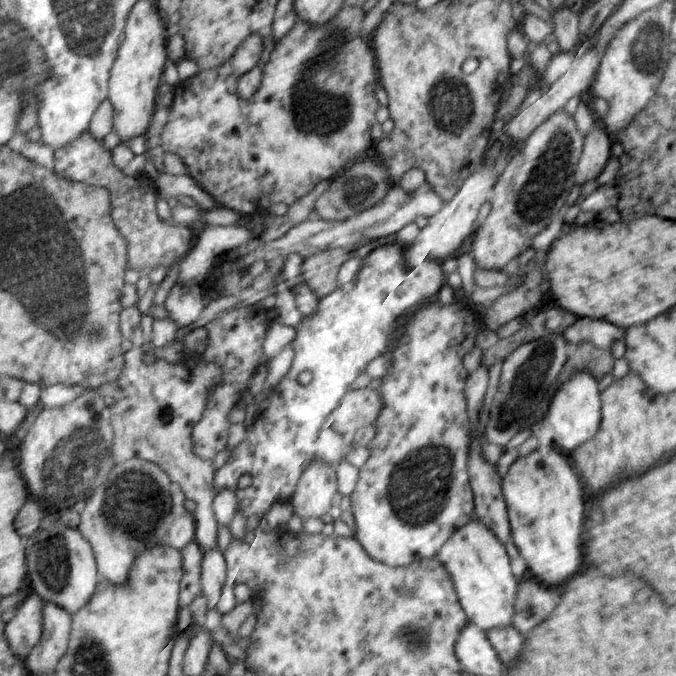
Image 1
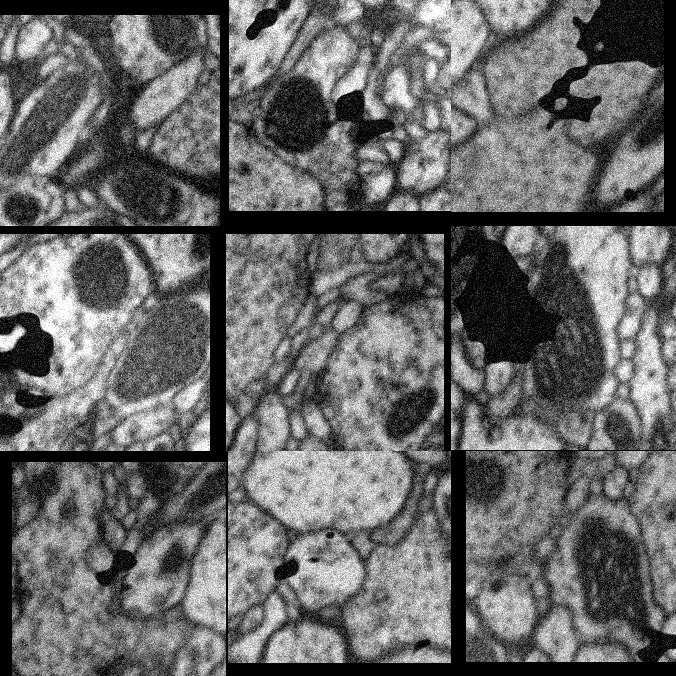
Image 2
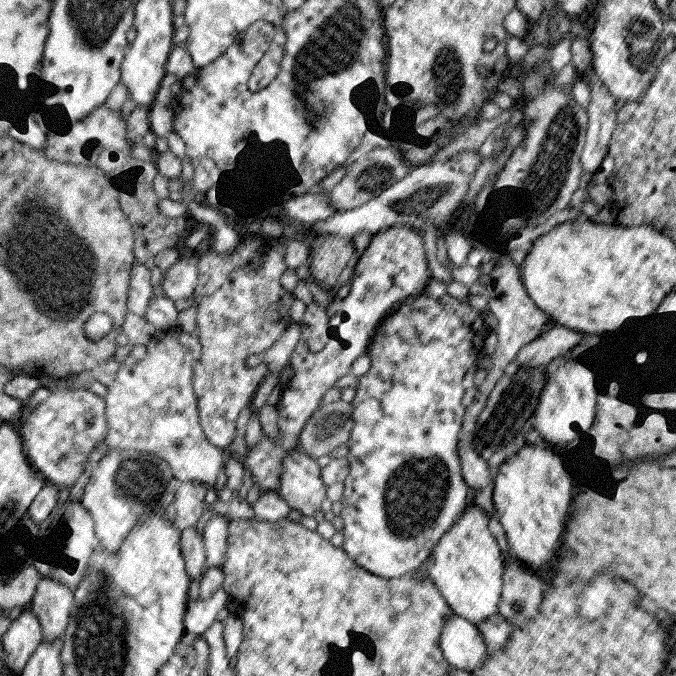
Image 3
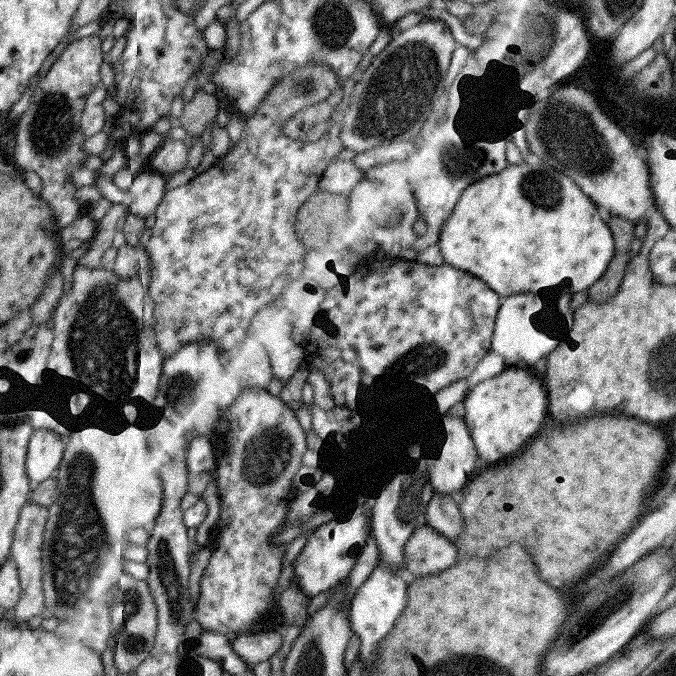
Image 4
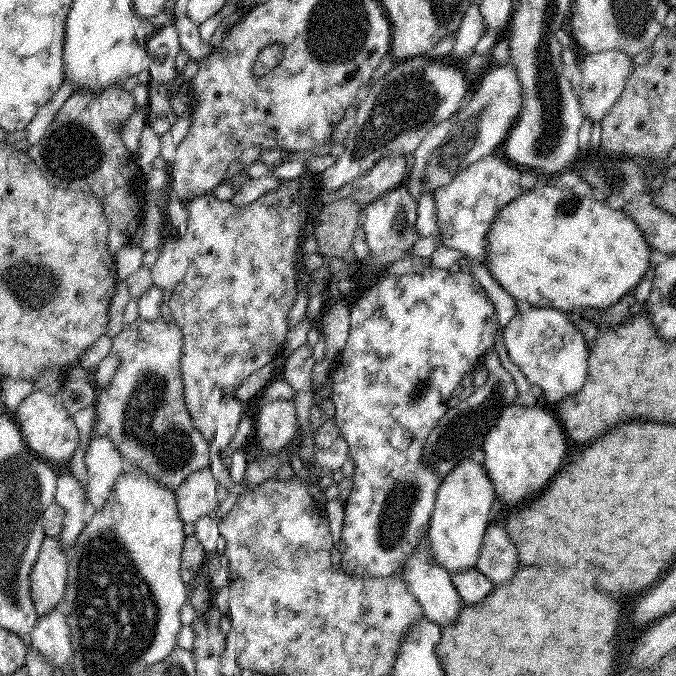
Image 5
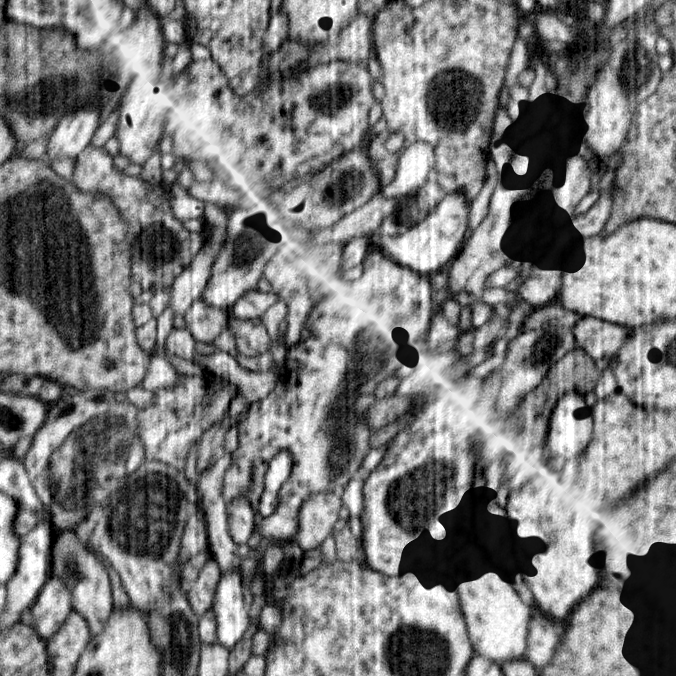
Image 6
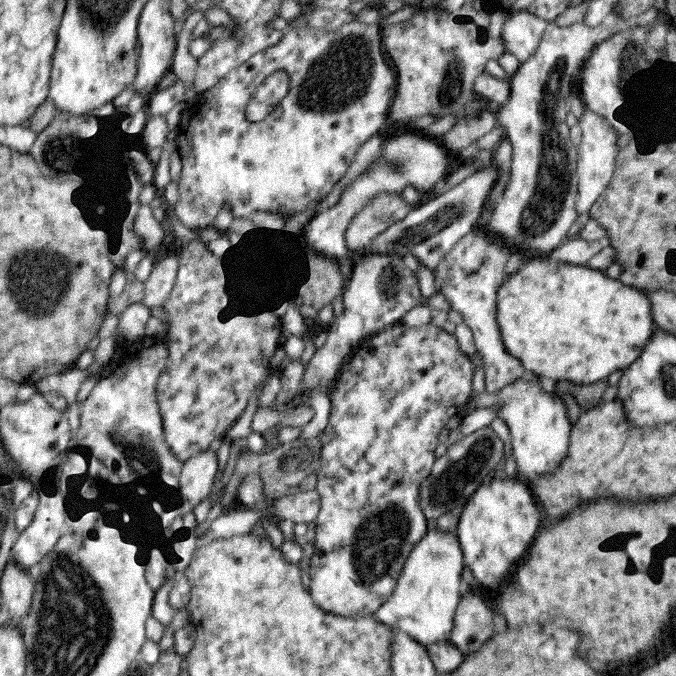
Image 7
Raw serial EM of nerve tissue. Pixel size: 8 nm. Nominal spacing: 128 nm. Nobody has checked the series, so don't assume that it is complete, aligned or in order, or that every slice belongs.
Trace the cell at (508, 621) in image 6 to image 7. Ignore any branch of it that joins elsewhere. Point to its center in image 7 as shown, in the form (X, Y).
(425, 605)

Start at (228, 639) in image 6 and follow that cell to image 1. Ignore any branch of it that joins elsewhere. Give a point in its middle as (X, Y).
(214, 573)

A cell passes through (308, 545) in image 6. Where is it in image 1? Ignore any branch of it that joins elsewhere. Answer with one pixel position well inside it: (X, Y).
(313, 499)

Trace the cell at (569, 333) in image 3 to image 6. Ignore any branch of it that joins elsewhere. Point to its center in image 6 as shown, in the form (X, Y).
(597, 338)

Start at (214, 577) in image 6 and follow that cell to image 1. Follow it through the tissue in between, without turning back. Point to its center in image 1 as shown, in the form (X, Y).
(190, 590)

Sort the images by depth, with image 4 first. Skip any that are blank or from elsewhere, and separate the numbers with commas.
4, 2, 5, 7, 3, 1, 6

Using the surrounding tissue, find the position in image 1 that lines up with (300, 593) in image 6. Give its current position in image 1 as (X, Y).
(301, 580)

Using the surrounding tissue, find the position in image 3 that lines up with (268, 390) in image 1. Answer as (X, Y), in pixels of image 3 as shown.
(274, 382)

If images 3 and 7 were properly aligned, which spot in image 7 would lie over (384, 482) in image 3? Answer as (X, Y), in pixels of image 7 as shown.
(355, 517)

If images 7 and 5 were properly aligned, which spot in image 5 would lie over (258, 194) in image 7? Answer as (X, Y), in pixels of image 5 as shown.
(263, 151)

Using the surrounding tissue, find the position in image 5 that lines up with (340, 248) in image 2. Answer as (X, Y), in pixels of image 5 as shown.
(345, 224)

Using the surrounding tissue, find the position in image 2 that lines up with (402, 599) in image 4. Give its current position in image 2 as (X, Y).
(217, 638)

